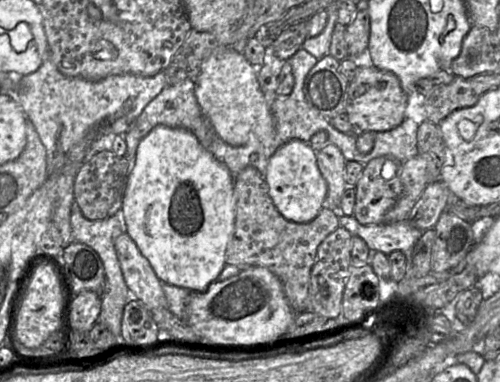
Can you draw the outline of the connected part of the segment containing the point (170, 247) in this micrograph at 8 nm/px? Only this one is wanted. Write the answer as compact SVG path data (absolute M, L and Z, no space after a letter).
M157 125L138 145L134 167L127 177L121 212L126 232L163 283L205 292L226 266L226 250L236 217L234 177L192 132Z

